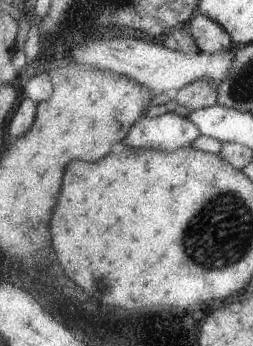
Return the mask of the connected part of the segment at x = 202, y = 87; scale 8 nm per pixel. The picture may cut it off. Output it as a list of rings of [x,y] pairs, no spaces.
[[[197,79],[194,83],[172,95],[172,103],[180,104],[191,111],[206,109],[218,104],[218,86],[209,79]]]

